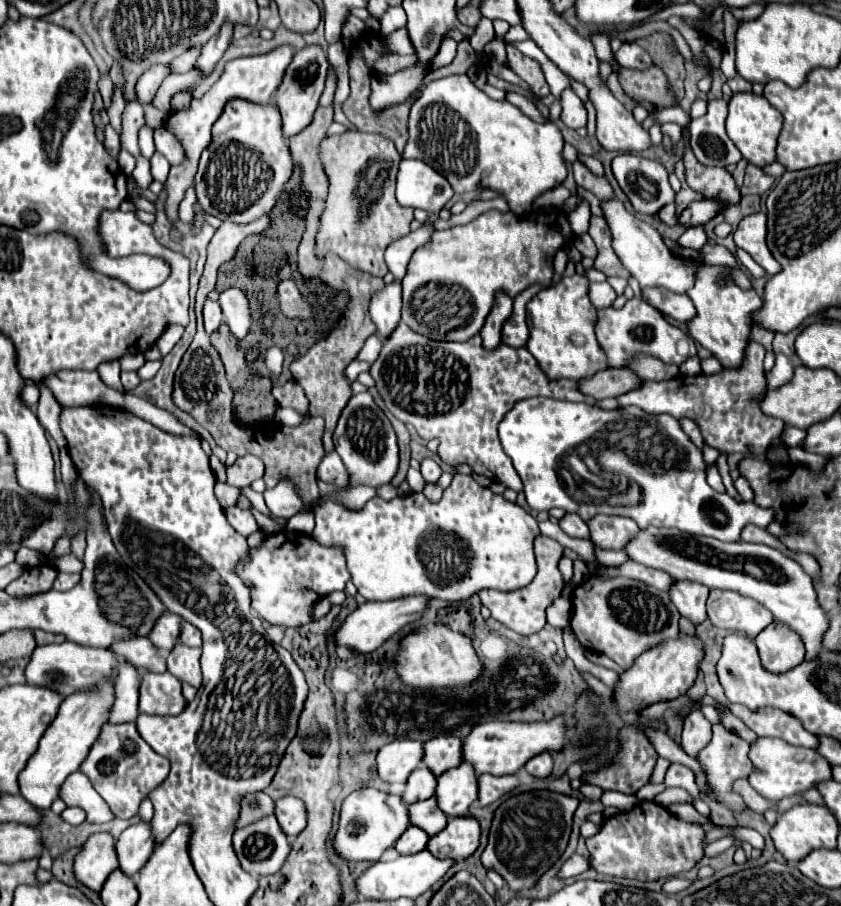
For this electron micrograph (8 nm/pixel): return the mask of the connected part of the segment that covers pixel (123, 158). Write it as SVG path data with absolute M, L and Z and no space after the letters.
M121 149L118 154L118 164L120 169L129 176L135 168L136 160L127 150Z

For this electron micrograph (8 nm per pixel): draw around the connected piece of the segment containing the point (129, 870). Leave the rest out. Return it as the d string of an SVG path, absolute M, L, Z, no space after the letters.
M149 823L131 825L121 833L115 845L119 869L127 877L133 877L149 861L149 855L153 853L153 849L155 849L155 839L153 839L153 833L149 831Z

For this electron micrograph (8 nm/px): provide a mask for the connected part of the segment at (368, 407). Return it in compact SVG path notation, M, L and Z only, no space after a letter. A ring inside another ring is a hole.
M357 393L341 413L337 429L333 433L335 451L341 455L345 467L349 467L351 483L365 483L371 487L389 483L399 465L397 435L387 415L377 407L369 393Z

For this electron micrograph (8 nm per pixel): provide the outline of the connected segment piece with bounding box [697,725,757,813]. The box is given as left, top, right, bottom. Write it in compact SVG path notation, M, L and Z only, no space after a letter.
M713 725L713 739L697 755L697 761L701 763L701 769L703 769L705 779L707 779L707 789L709 789L707 795L713 801L725 805L733 813L741 813L747 809L743 797L733 791L733 783L737 779L747 779L757 769L749 759L749 747L751 745L745 739L741 739L737 733L721 733L721 727Z

